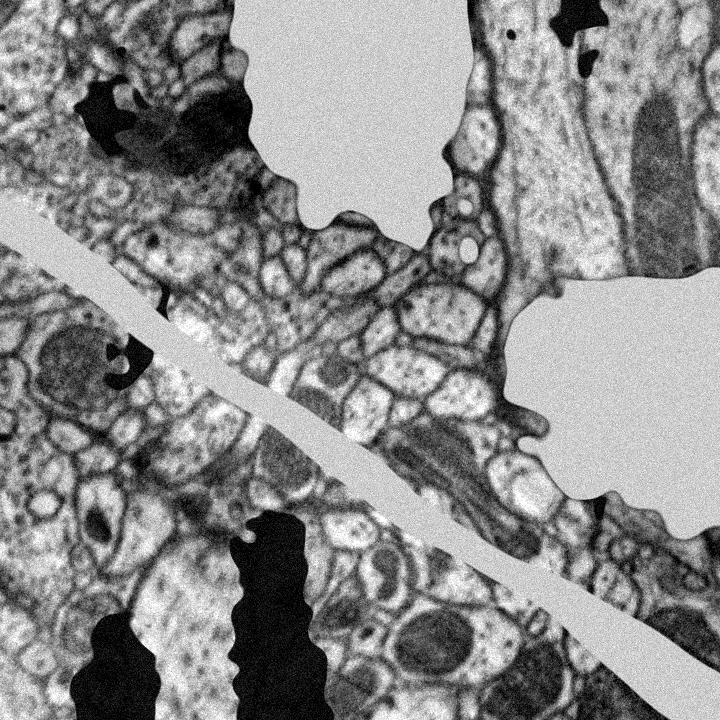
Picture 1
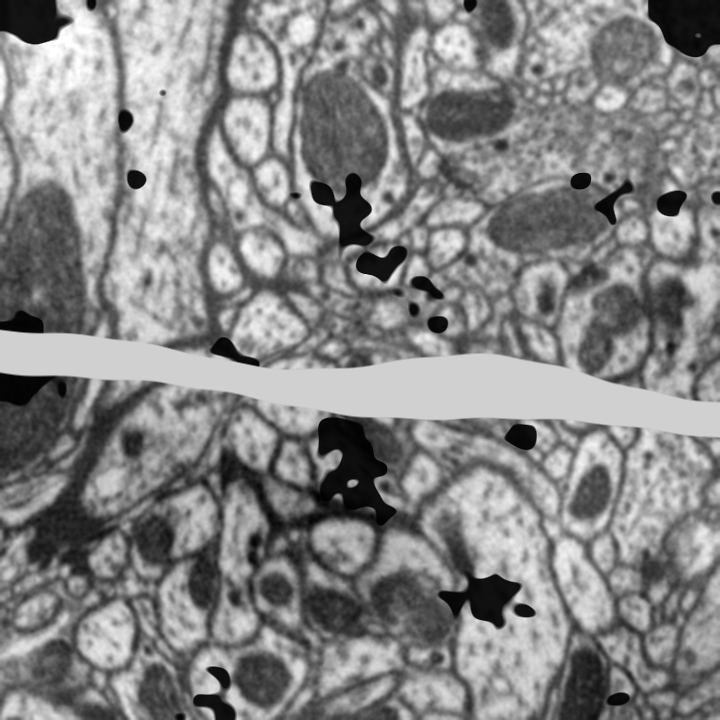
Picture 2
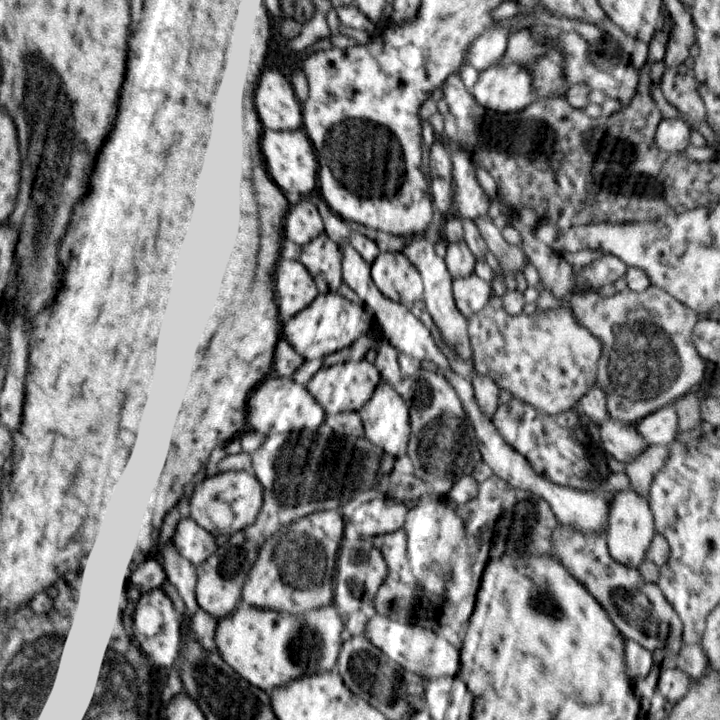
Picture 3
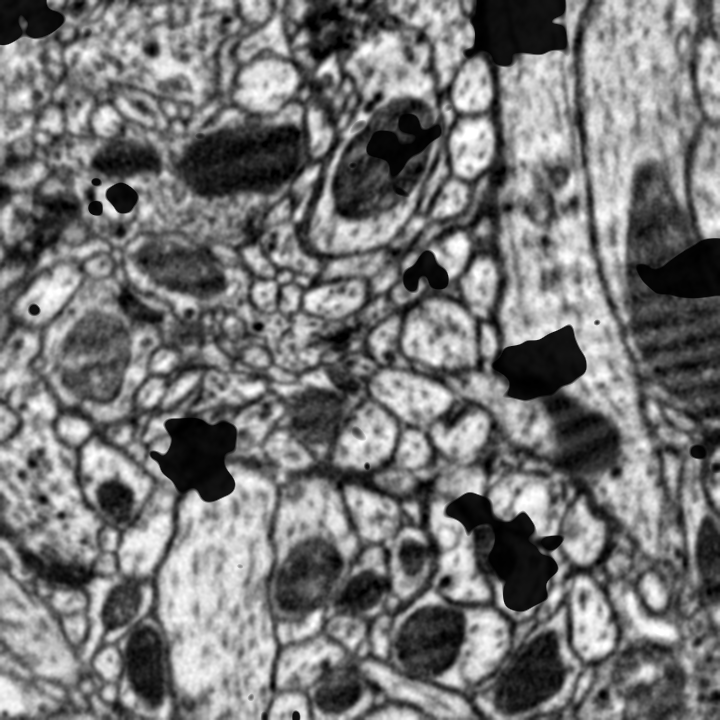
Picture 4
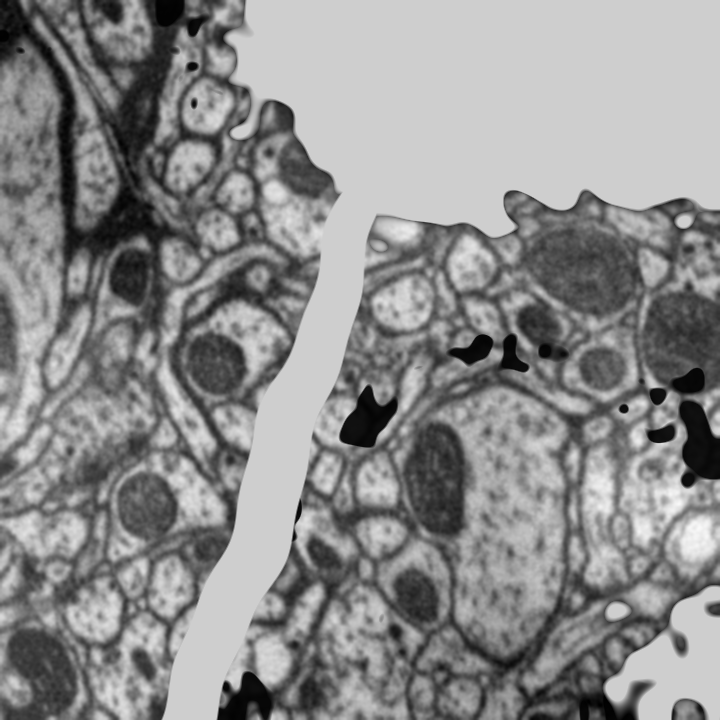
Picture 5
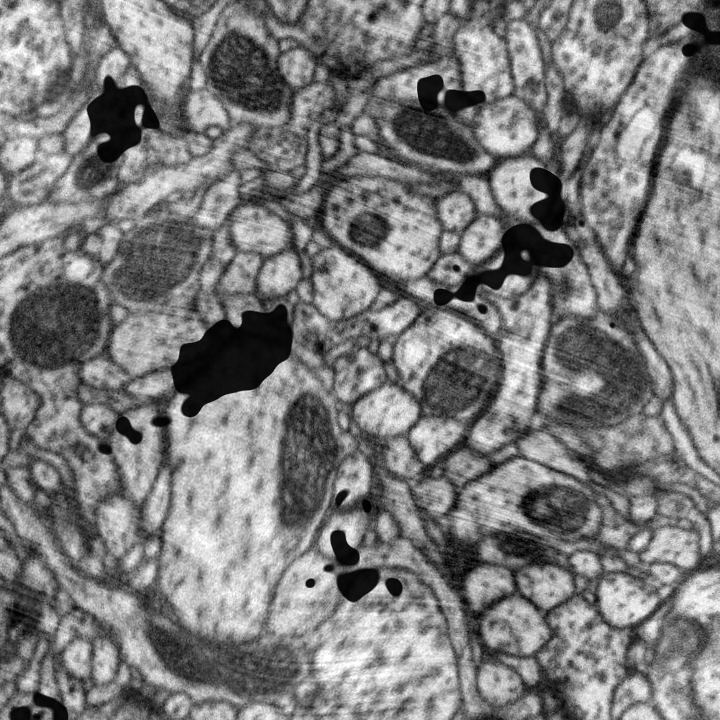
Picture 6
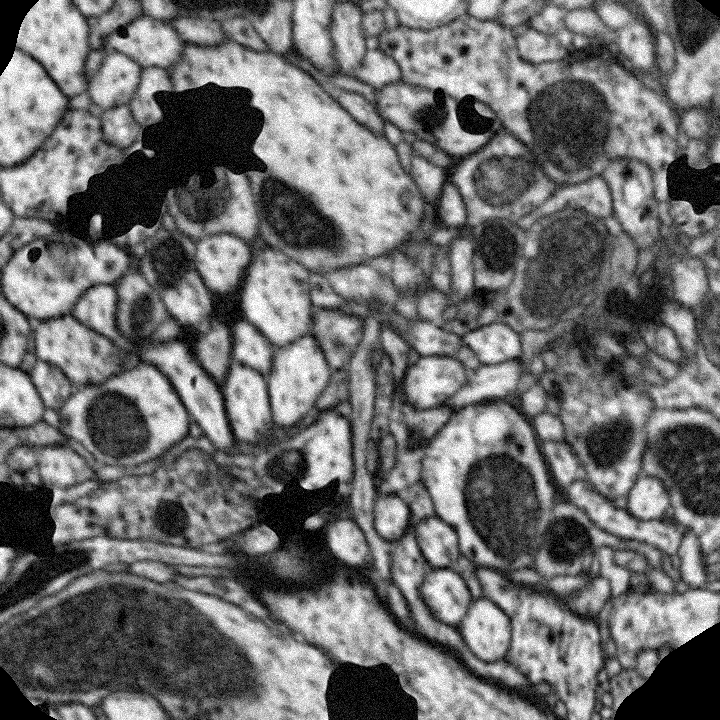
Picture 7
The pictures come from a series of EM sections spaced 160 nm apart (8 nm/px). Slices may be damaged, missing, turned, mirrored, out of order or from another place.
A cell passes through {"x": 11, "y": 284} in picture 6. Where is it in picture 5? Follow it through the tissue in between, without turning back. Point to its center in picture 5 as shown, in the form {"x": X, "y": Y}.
{"x": 702, "y": 338}

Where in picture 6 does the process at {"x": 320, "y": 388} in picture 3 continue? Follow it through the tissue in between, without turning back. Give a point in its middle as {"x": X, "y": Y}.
{"x": 389, "y": 411}

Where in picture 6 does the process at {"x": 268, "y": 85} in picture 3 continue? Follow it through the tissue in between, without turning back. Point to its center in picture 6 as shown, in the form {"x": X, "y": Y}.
{"x": 506, "y": 128}

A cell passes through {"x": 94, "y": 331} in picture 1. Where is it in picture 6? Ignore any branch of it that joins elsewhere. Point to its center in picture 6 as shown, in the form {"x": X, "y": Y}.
{"x": 146, "y": 343}

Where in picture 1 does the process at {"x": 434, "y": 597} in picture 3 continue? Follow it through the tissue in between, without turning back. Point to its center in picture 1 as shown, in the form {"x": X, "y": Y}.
{"x": 344, "y": 608}

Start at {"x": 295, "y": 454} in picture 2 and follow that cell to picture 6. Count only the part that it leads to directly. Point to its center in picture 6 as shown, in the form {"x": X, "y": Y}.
{"x": 398, "y": 457}

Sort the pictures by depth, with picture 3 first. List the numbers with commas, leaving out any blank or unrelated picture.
3, 1, 4, 2, 7, 5, 6

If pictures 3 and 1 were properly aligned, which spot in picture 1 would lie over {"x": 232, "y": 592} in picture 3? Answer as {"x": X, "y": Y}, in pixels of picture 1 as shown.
{"x": 504, "y": 595}

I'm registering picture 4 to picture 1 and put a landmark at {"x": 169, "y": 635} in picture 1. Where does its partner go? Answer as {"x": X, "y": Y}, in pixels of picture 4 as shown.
{"x": 193, "y": 610}

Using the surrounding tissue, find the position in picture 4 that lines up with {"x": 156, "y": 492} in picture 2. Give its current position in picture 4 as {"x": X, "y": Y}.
{"x": 558, "y": 466}

